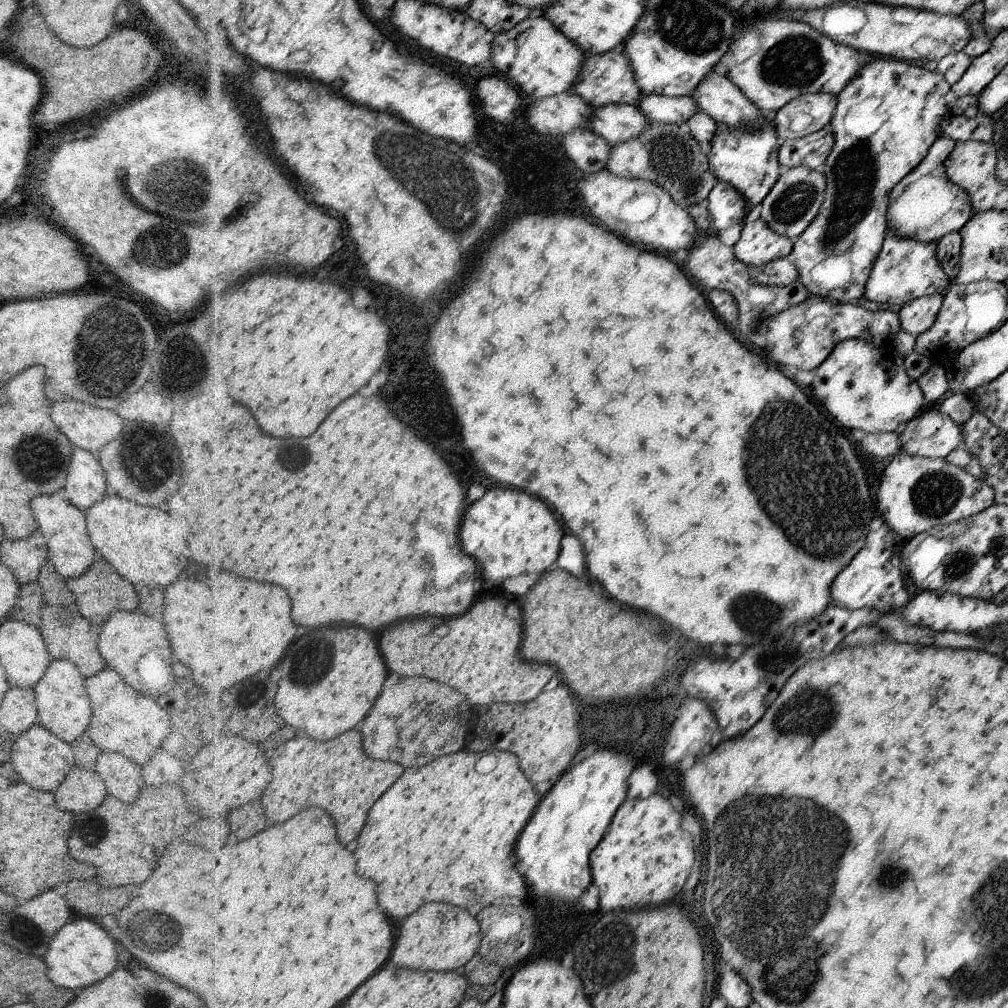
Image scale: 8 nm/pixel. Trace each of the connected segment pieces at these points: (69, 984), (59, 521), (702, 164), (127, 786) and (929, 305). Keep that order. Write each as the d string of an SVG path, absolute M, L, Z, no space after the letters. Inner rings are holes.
M84 917L73 919L65 924L48 945L48 952L43 956L47 964L47 977L56 985L70 990L84 990L84 988L92 986L97 982L102 982L104 978L108 978L114 969L118 967L118 942L113 935L102 929L99 923L93 919L85 919Z
M57 494L40 495L30 501L38 531L46 537L47 561L65 579L82 576L94 562L96 549L87 533L85 513Z
M649 121L640 136L611 146L606 162L607 169L622 178L644 179L657 183L684 209L690 208L692 204L705 202L706 196L718 180L710 170L710 162L702 146L694 138L680 135L678 128L679 125L676 124Z
M101 752L95 771L105 782L107 794L126 804L134 802L144 787L141 766L120 753Z
M933 294L901 306L899 310L901 330L905 330L914 337L930 330L930 326L936 322L942 301L943 294Z

